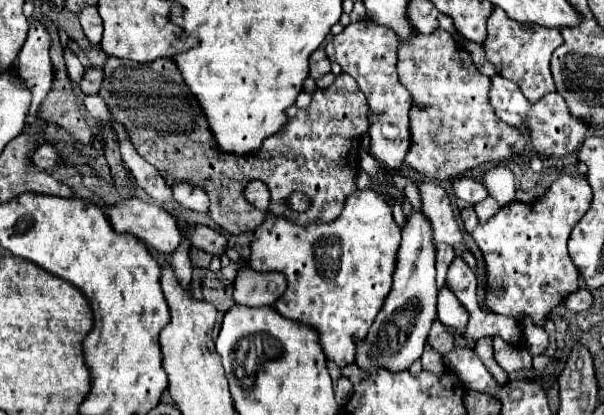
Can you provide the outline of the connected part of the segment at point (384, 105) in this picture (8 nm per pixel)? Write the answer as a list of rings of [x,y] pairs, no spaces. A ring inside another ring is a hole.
[[[359,22],[349,24],[341,34],[333,36],[327,44],[327,56],[331,62],[341,64],[343,72],[353,76],[359,84],[359,90],[365,94],[369,104],[369,138],[371,148],[369,152],[377,162],[387,168],[399,168],[405,160],[405,154],[411,144],[409,134],[409,108],[411,108],[411,94],[405,86],[401,86],[397,78],[397,50],[383,50],[383,40],[377,40],[371,30],[359,30]]]

